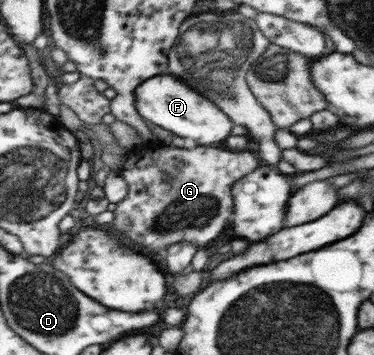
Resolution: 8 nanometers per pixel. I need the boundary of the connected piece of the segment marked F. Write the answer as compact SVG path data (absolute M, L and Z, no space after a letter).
M156 75L146 79L135 91L138 114L177 137L193 139L199 146L223 141L231 131L229 119L207 101L207 95L199 97L191 89L195 91L195 87L187 87L171 75Z

